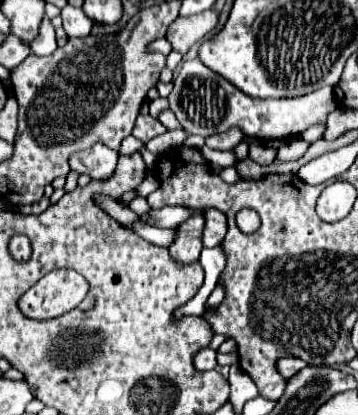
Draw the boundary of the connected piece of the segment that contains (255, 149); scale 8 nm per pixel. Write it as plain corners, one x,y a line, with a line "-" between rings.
251,143
249,145
249,159
253,159
259,165
271,165
275,159
277,149
271,145
263,145
263,143

